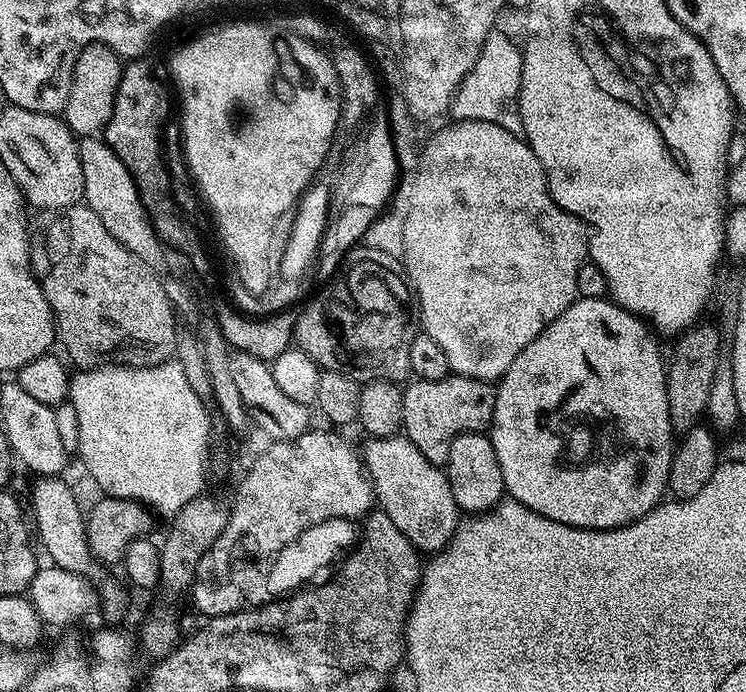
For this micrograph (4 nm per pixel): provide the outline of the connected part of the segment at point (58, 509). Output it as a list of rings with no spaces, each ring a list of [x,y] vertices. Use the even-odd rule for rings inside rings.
[[[42,476],[32,488],[32,516],[36,519],[34,536],[39,547],[48,551],[48,556],[57,568],[83,573],[84,568],[93,567],[92,552],[88,549],[88,539],[84,529],[85,509],[80,509],[70,485],[60,476]]]

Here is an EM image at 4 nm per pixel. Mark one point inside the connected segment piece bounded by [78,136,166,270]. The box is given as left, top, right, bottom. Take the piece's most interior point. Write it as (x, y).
(109, 190)

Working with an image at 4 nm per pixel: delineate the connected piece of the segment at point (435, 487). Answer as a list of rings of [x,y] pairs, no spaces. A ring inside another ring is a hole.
[[[403,434],[381,436],[367,442],[369,444],[362,448],[362,459],[372,481],[375,503],[421,553],[435,554],[443,550],[462,520],[447,471],[439,464],[431,464]]]

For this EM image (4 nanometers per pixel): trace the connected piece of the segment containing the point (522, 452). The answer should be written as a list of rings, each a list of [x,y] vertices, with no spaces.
[[[577,298],[569,308],[562,310],[562,314],[558,314],[558,318],[554,318],[554,322],[550,322],[550,326],[546,326],[546,330],[542,330],[542,334],[538,334],[538,338],[534,338],[534,342],[530,342],[530,346],[526,346],[526,350],[522,350],[522,354],[518,354],[518,358],[514,358],[514,362],[510,362],[510,370],[506,370],[506,374],[501,376],[495,385],[496,401],[494,402],[494,414],[492,415],[490,435],[492,445],[494,446],[494,454],[498,454],[498,466],[502,466],[504,490],[511,499],[518,501],[522,506],[526,506],[538,514],[542,514],[546,518],[550,518],[554,522],[562,522],[566,526],[574,526],[575,528],[597,528],[598,530],[621,528],[627,524],[632,524],[665,499],[666,493],[668,492],[670,462],[672,461],[674,451],[674,429],[670,422],[670,406],[668,405],[668,391],[666,390],[666,378],[668,377],[666,371],[666,356],[665,353],[660,353],[660,344],[655,338],[657,339],[653,329],[649,327],[641,317],[635,316],[633,312],[627,312],[627,310],[620,307],[619,304],[613,302],[611,299],[601,298],[595,300],[594,298]]]

